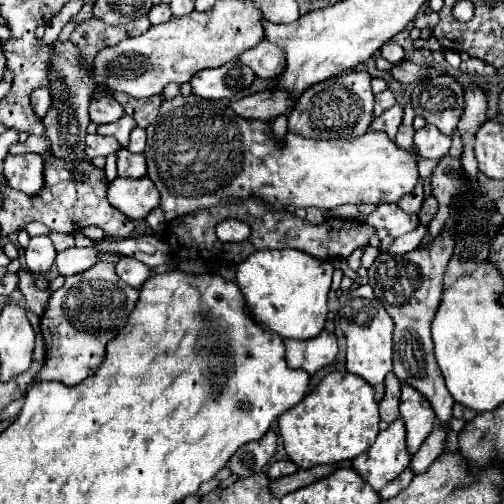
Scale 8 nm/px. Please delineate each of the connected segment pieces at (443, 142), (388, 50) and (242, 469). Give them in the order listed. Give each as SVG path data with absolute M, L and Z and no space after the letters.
M426 125L426 127L422 127L420 131L414 133L414 147L416 147L420 157L438 161L448 153L450 137L440 133L436 127Z
M390 41L388 45L384 45L384 49L380 49L380 55L388 61L400 61L400 59L404 59L404 49Z
M270 429L260 441L240 447L232 455L228 467L238 477L250 477L252 473L260 473L264 469L264 465L272 459L274 451L276 451L276 433Z

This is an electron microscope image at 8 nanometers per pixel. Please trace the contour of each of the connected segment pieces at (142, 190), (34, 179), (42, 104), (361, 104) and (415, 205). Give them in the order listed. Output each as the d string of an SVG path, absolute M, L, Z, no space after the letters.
M116 177L108 187L108 201L128 219L146 219L148 213L160 205L160 193L148 177Z
M36 153L8 155L4 161L4 177L12 189L28 195L38 193L44 185L44 159Z
M44 87L34 89L34 91L30 93L30 103L32 103L32 107L34 107L36 115L42 119L42 117L44 117L44 113L48 111L48 105L52 105L50 91L48 91L48 89L44 89Z
M354 71L308 87L288 115L288 131L312 139L346 139L360 137L368 131L374 115L374 93L370 89L370 73Z
M418 179L416 187L414 187L408 195L404 195L404 197L398 199L398 205L400 205L400 209L404 209L404 211L418 213L420 207L422 207L422 201L424 201L424 197L422 197L422 179Z

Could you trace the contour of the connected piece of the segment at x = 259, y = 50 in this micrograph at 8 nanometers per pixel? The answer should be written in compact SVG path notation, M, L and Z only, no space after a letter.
M262 39L252 49L246 49L238 59L244 65L248 65L256 73L256 77L260 77L260 79L280 77L284 67L286 67L284 49L280 49L278 45L274 45L274 43L266 41L266 39Z

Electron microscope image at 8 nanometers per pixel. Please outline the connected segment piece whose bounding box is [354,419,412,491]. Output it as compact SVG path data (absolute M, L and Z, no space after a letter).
M396 419L386 431L380 431L376 443L366 453L354 459L354 471L380 491L410 465L410 459L406 451L404 421Z

